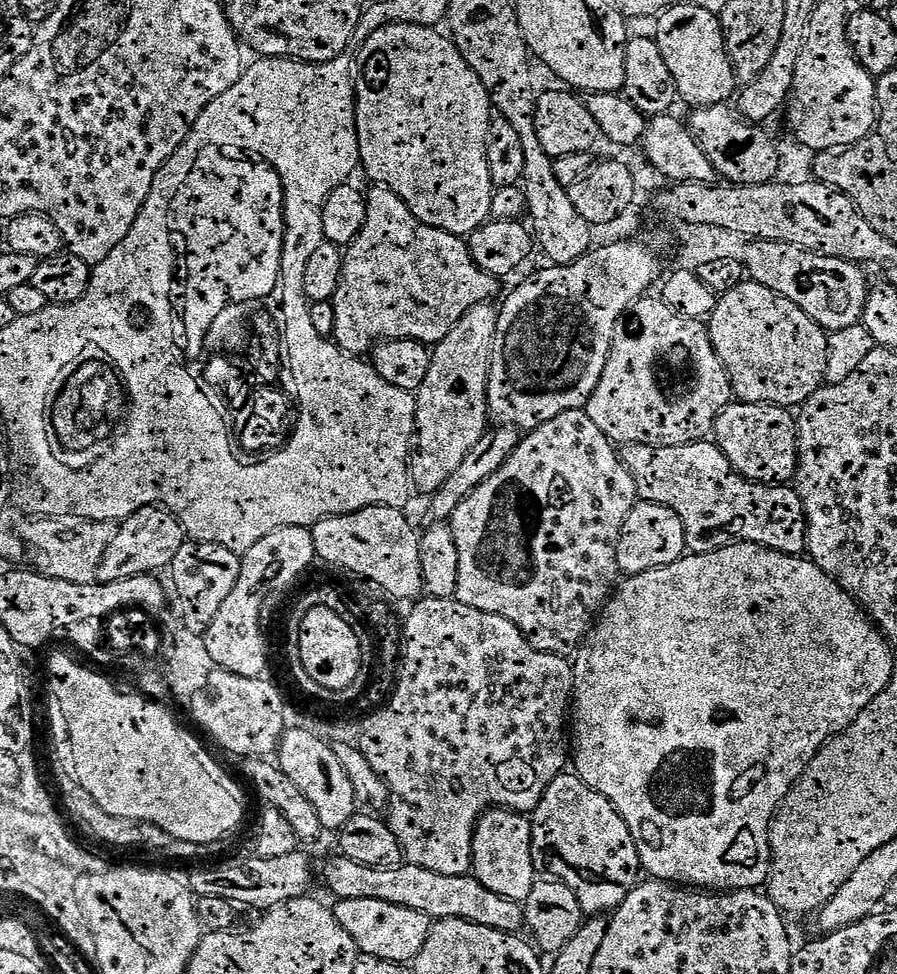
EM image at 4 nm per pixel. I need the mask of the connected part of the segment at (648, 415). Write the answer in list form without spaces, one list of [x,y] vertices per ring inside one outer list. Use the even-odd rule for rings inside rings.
[[[648,299],[635,303],[617,324],[604,377],[586,405],[588,417],[602,434],[620,446],[649,444],[665,448],[708,440],[722,410],[734,400],[729,365],[712,345],[707,323],[681,316],[671,303]]]

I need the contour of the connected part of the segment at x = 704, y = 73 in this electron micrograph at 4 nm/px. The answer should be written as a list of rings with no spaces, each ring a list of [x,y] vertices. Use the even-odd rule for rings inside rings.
[[[701,8],[695,9],[689,16],[692,17],[688,24],[680,28],[680,45],[676,45],[675,38],[668,32],[658,36],[660,49],[668,58],[668,65],[676,79],[683,103],[694,104],[699,109],[731,101],[738,88],[738,79],[732,67],[732,56],[724,53],[726,43],[721,17]]]

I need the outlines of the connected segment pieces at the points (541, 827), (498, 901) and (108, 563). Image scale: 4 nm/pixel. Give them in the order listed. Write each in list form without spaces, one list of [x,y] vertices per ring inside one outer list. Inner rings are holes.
[[[563,772],[556,776],[547,788],[543,802],[532,813],[532,853],[538,864],[543,863],[545,858],[547,872],[575,892],[583,913],[587,915],[598,912],[606,914],[619,909],[621,902],[642,880],[637,842],[625,820],[608,798],[575,773]]]
[[[336,854],[333,860],[324,864],[324,884],[333,892],[336,900],[375,898],[377,902],[394,902],[394,906],[418,910],[418,914],[431,916],[436,922],[477,924],[513,934],[519,933],[519,928],[524,928],[526,924],[526,909],[521,901],[506,898],[504,894],[494,894],[494,890],[486,890],[486,886],[482,886],[482,882],[478,882],[472,874],[434,874],[434,870],[407,862],[394,868],[375,868]]]
[[[160,506],[144,507],[121,523],[118,535],[112,540],[104,555],[99,579],[112,581],[117,579],[118,574],[121,579],[130,579],[154,574],[154,571],[162,568],[167,569],[183,548],[187,538],[188,535],[180,520],[167,509]],[[118,565],[120,572],[116,572]]]

